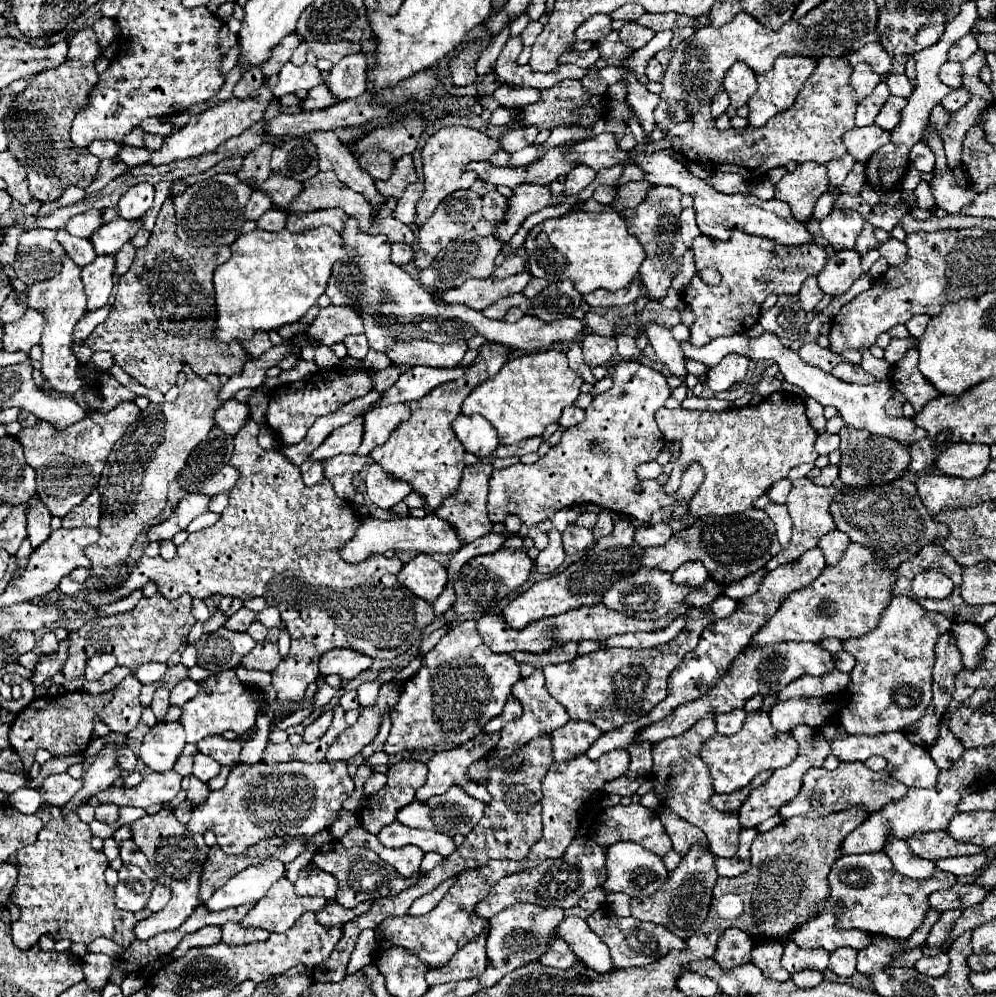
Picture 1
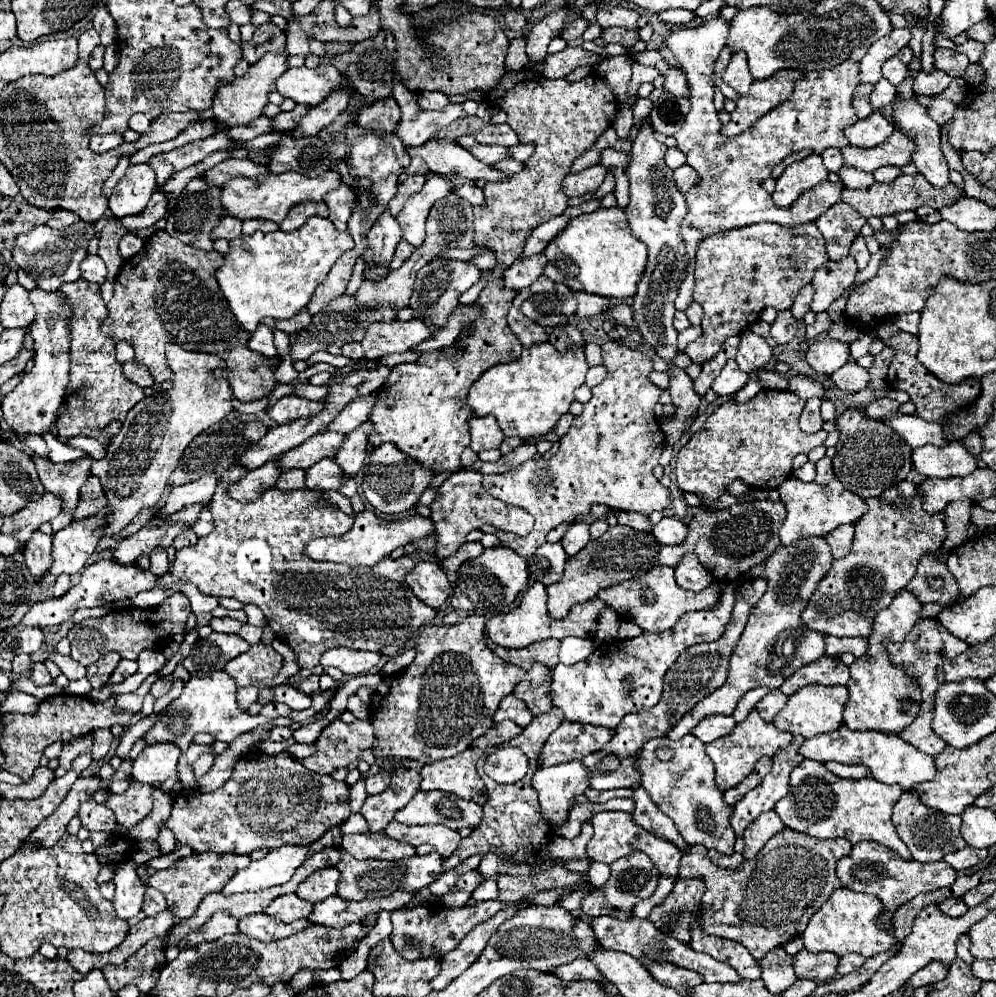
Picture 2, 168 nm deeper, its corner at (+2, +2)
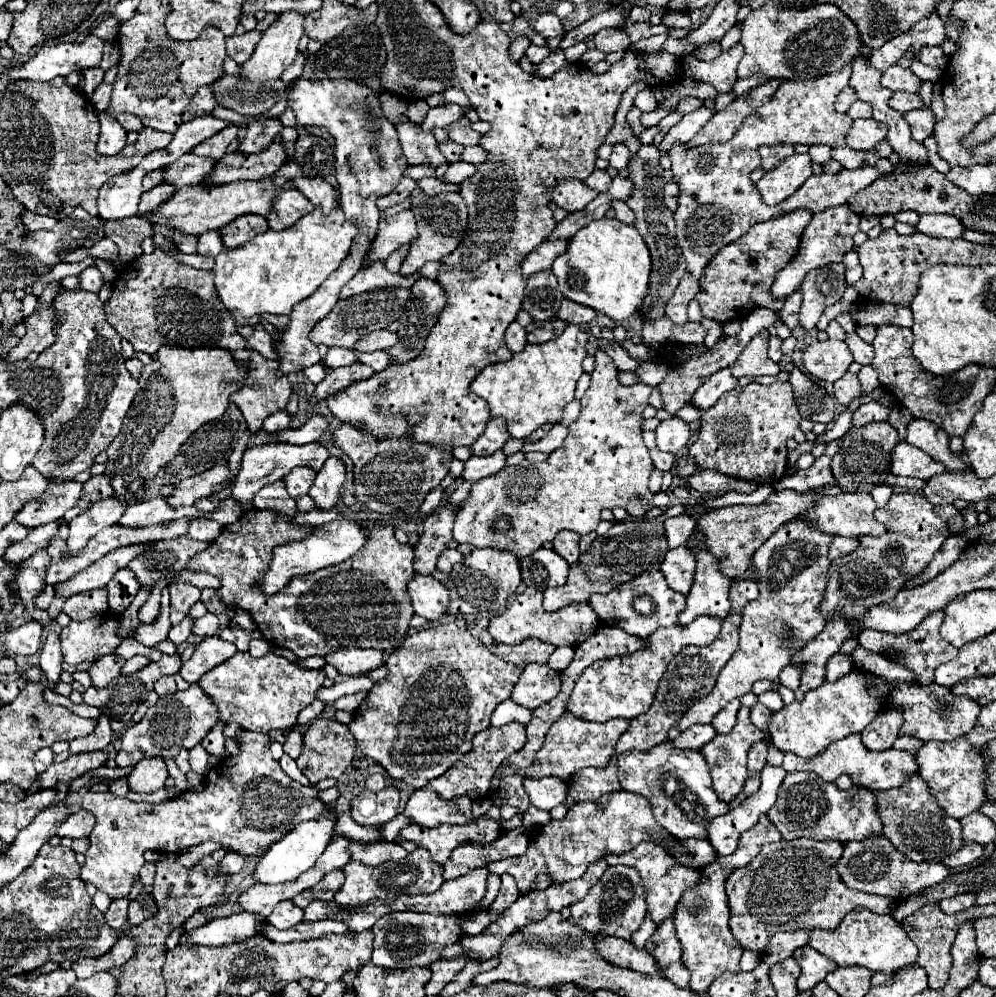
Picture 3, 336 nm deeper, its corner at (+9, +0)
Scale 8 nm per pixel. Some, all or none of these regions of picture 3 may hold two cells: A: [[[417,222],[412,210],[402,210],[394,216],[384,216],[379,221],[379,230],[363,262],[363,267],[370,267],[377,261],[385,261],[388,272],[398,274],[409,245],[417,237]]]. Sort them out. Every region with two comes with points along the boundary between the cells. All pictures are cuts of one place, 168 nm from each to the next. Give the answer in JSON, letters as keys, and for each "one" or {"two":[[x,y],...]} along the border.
{"A":{"two":[[408,245],[400,245],[385,261]]}}

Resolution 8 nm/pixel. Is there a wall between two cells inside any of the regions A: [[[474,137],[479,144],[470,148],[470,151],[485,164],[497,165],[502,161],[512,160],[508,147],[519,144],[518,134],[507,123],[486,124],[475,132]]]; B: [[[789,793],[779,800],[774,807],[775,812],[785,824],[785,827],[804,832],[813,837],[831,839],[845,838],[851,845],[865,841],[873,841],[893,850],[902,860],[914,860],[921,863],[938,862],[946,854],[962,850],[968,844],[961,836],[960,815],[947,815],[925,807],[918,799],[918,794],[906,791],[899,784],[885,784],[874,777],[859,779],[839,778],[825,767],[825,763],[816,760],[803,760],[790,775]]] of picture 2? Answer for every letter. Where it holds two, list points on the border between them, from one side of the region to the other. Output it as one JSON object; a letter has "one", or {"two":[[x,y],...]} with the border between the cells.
{"A":{"two":[[479,144],[502,144],[507,147]]},"B":{"two":[[905,790],[892,807],[891,818],[897,834],[906,845],[912,859]]}}

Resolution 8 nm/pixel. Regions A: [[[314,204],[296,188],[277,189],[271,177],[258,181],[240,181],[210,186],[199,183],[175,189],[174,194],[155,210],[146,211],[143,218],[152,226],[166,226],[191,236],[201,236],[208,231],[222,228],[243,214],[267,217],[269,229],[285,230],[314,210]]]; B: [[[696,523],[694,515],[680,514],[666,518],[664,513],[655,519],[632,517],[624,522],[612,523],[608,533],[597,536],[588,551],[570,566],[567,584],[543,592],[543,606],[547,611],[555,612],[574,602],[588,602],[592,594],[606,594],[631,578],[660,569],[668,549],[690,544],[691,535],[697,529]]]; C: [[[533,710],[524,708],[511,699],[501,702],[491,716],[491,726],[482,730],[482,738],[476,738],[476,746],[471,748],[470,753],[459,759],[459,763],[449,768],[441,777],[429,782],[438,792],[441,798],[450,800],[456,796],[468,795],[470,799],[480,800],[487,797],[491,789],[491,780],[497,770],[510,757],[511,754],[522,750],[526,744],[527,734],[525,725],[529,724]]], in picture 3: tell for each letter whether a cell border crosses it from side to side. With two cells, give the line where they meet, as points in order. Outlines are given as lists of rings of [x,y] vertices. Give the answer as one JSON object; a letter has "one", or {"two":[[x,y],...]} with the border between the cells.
{"A":{"two":[[281,189],[273,197],[267,216]]},"B":{"two":[[667,518],[664,521],[664,533],[669,548]]},"C":{"two":[[524,725],[519,722],[510,722],[499,726],[491,726]]}}

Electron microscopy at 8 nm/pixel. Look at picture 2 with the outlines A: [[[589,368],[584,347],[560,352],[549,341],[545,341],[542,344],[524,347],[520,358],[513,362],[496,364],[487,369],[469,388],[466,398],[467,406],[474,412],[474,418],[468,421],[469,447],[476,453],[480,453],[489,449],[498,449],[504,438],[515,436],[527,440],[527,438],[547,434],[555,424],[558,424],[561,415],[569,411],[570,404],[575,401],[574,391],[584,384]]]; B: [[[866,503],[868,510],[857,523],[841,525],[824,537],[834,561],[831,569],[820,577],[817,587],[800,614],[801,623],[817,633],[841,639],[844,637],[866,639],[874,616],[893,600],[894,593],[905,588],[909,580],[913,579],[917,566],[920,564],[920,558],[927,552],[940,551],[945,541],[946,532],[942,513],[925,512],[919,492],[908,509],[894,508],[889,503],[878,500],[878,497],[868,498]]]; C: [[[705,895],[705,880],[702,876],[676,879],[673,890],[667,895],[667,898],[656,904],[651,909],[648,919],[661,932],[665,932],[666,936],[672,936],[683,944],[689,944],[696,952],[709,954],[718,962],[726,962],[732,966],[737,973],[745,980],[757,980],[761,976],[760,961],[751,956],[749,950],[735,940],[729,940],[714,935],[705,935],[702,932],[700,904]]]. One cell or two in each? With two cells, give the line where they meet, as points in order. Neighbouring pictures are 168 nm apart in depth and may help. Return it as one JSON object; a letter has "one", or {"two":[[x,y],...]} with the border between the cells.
{"A":{"two":[[474,417],[491,415],[506,437]]},"B":{"two":[[854,525],[854,533],[848,552],[834,560]]},"C":{"two":[[699,912],[692,925],[689,943]]}}

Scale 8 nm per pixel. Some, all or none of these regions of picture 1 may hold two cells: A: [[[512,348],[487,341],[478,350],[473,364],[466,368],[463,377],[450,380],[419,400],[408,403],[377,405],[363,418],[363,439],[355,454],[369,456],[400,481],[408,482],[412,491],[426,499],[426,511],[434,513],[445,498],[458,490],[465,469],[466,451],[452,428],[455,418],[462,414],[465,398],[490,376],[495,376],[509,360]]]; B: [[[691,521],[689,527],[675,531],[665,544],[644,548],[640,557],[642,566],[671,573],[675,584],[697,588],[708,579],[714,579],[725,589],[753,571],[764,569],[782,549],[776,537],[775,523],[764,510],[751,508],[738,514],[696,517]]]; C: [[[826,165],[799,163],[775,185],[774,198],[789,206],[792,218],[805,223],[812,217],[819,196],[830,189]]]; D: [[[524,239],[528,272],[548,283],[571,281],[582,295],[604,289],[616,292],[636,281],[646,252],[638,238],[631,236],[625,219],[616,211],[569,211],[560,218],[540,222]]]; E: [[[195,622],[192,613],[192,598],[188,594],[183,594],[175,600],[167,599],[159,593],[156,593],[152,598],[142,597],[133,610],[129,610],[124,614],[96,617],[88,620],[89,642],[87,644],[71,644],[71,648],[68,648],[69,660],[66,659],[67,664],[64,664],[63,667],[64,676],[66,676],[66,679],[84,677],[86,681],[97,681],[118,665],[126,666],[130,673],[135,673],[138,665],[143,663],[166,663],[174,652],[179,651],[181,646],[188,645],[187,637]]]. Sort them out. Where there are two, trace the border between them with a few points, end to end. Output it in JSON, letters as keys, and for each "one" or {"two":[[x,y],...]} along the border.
{"A":{"two":[[408,403],[408,416],[369,455]]},"B":{"two":[[671,573],[687,561],[699,561],[703,564],[710,578]]},"C":"one","D":"one","E":{"two":[[118,664],[110,653],[95,653],[85,664],[84,676]]}}

